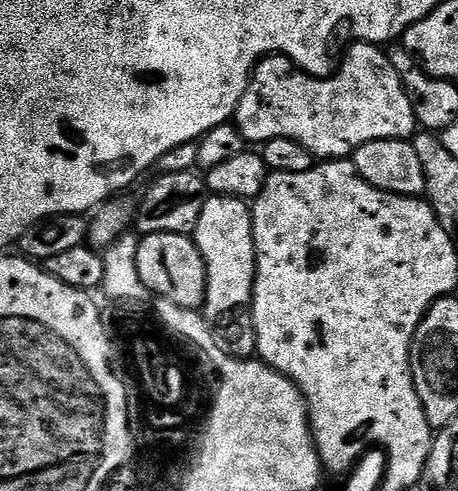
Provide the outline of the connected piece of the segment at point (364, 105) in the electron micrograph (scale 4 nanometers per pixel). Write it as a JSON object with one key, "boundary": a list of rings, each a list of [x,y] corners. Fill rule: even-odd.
{"boundary":[[[359,41],[353,42],[347,51],[344,64],[327,77],[305,75],[283,53],[261,59],[234,116],[245,140],[259,145],[274,137],[290,137],[290,141],[310,149],[313,157],[335,161],[351,156],[370,141],[408,139],[418,124],[387,54],[377,44]]]}

